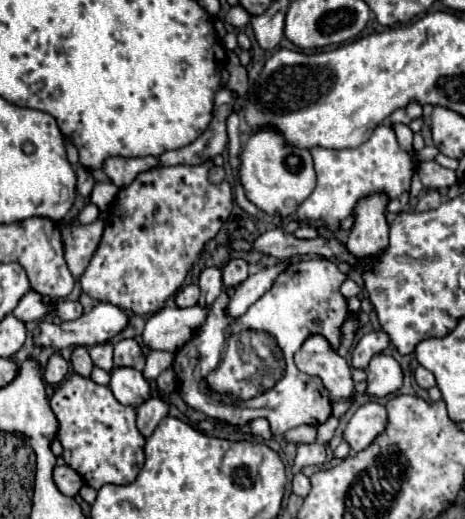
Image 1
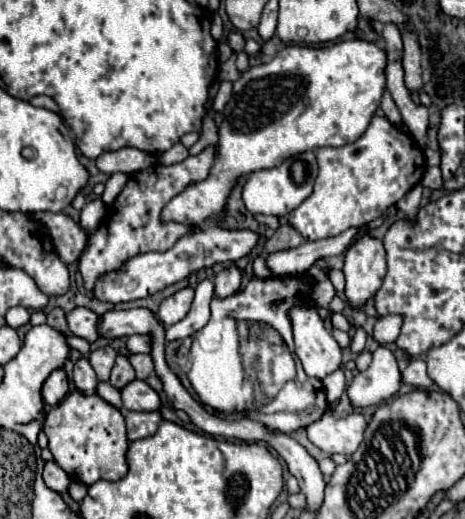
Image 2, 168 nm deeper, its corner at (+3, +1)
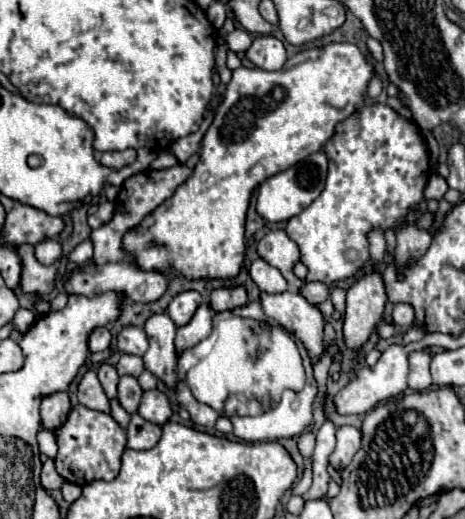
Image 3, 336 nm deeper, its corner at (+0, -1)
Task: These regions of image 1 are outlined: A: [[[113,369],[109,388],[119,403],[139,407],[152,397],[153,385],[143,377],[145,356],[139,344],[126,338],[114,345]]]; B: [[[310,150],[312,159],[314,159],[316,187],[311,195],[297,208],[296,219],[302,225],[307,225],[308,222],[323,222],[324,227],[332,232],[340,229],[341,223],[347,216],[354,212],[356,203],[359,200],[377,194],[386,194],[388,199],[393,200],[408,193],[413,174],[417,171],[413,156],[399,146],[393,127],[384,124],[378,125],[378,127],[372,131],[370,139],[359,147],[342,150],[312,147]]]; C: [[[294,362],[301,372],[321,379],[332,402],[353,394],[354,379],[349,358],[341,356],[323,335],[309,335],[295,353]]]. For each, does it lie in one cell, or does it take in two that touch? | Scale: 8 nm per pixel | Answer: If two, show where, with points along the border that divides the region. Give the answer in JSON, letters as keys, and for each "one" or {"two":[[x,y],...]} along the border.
{"A":{"two":[[114,368],[118,366],[131,366],[142,372]]},"B":"one","C":"one"}

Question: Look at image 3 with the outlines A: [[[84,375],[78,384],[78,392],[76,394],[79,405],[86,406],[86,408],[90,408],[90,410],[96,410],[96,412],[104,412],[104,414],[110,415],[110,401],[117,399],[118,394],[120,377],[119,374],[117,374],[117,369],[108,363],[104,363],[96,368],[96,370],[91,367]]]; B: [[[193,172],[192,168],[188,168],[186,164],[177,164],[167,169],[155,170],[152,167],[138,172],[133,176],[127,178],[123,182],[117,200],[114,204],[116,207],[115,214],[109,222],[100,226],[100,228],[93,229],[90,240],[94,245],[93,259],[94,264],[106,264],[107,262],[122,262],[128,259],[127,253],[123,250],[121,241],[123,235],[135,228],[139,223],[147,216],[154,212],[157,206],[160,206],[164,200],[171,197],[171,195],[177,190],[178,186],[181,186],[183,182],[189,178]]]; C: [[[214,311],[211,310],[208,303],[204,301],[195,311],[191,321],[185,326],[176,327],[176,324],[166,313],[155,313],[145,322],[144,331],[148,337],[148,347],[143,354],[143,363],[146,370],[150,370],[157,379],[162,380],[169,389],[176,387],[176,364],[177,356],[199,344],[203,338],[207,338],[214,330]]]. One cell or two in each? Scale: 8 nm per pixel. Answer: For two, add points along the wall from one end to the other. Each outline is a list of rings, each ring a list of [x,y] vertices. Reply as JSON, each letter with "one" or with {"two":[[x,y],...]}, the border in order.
{"A":{"two":[[96,369],[102,390],[110,400]]},"B":"one","C":{"two":[[176,327],[173,345],[177,355]]}}

